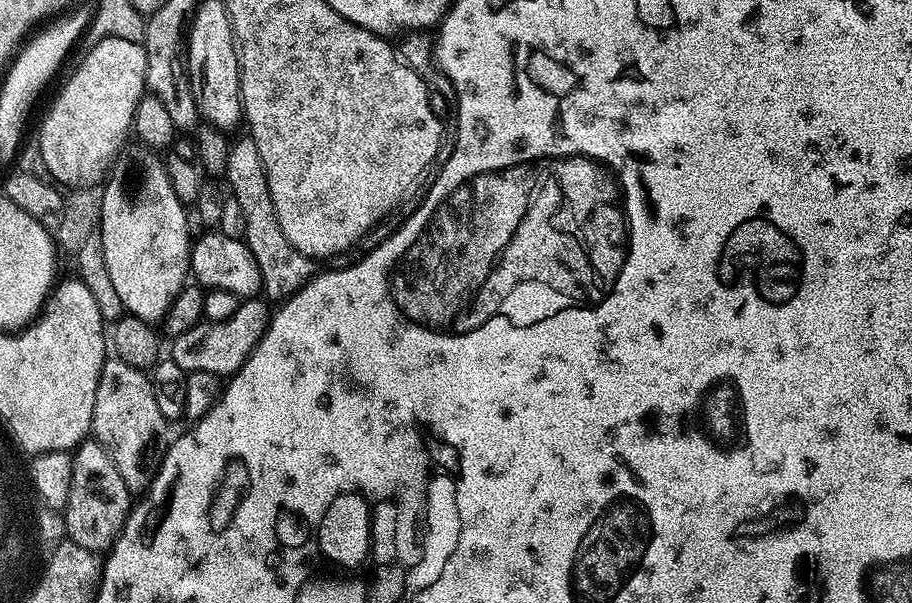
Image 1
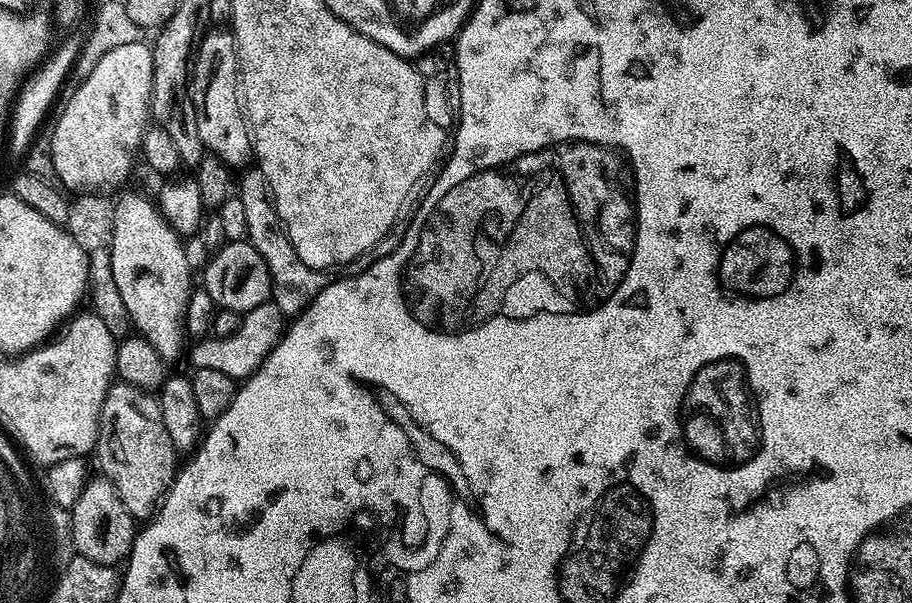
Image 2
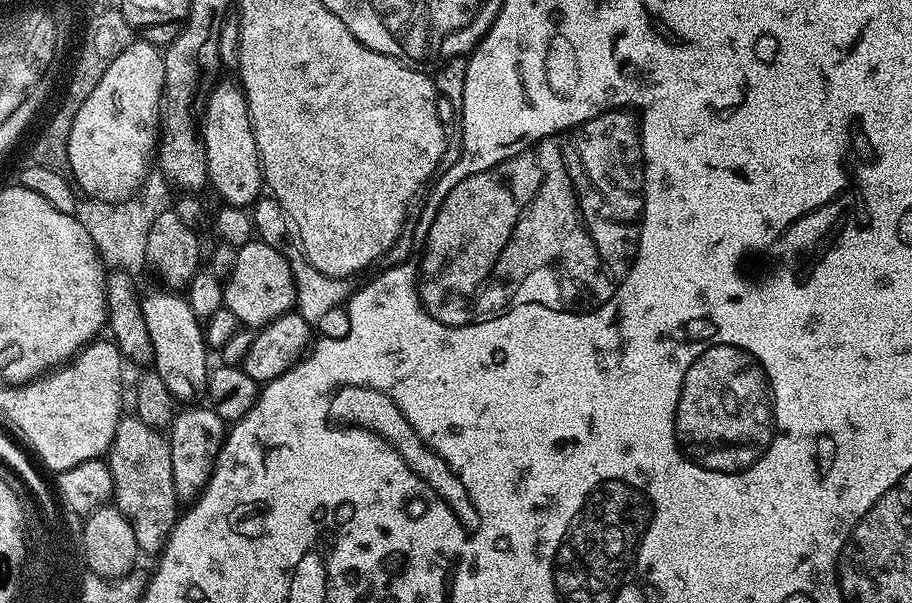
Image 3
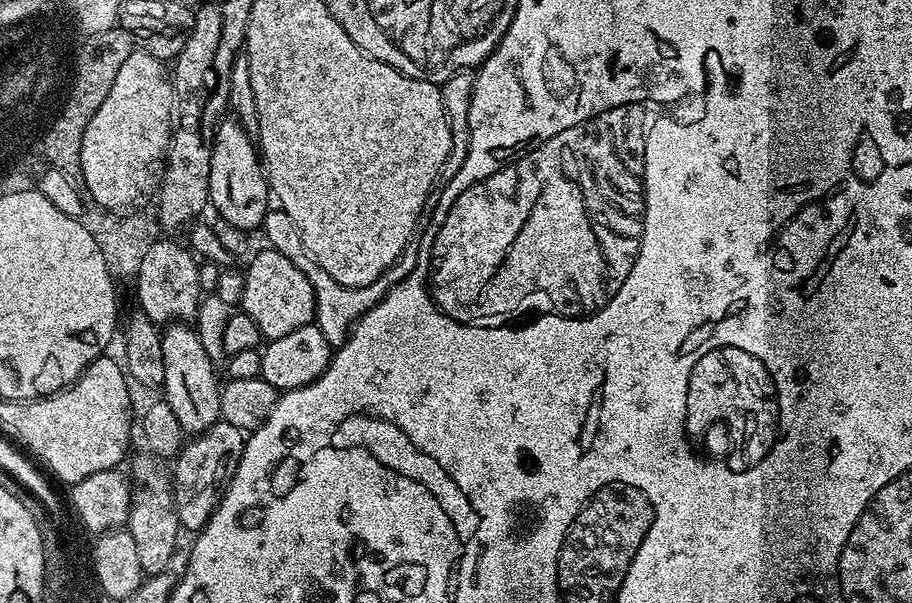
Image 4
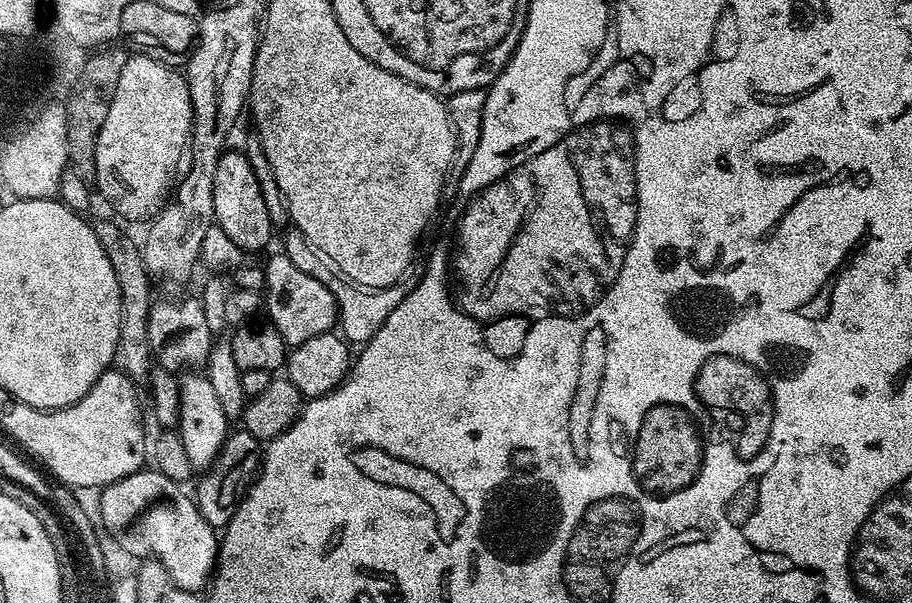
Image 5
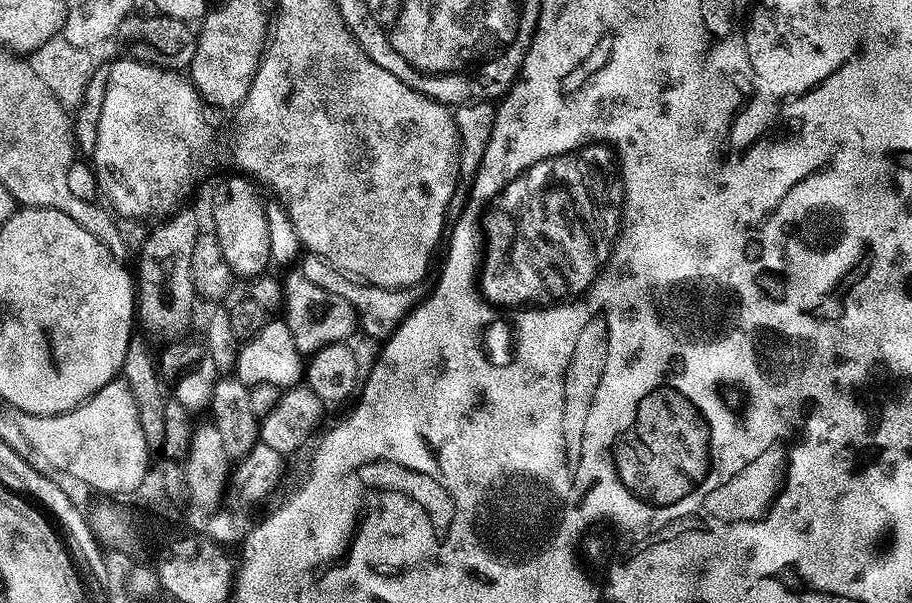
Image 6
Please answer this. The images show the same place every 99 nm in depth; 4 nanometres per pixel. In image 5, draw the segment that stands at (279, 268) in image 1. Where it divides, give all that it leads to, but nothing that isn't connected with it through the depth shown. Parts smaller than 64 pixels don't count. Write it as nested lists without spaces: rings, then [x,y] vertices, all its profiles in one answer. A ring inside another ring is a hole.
[[[295,230],[289,232],[289,236],[284,240],[283,255],[288,256],[290,262],[294,262],[294,266],[298,266],[298,270],[302,270],[302,274],[310,274],[310,278],[318,278],[318,282],[322,282],[322,286],[326,286],[326,290],[330,290],[330,294],[334,294],[338,313],[338,332],[348,341],[349,345],[363,346],[368,343],[370,338],[374,338],[374,334],[380,329],[382,322],[386,322],[386,318],[390,318],[393,310],[398,310],[398,306],[404,301],[406,294],[410,290],[414,290],[414,286],[418,286],[418,282],[424,277],[424,264],[414,262],[404,271],[404,279],[398,283],[385,288],[362,288],[341,276],[335,267],[313,248],[312,243],[303,234]]]

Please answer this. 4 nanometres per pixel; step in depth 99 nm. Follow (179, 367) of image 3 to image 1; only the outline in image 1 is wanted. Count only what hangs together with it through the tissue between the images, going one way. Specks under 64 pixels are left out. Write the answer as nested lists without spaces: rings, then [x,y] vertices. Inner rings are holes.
[[[129,151],[112,165],[104,183],[99,234],[102,238],[102,254],[106,258],[106,271],[122,298],[122,306],[129,316],[149,322],[163,321],[176,295],[184,289],[190,276],[192,244],[188,240],[188,216],[186,206],[174,194],[164,169],[164,160],[155,151]]]

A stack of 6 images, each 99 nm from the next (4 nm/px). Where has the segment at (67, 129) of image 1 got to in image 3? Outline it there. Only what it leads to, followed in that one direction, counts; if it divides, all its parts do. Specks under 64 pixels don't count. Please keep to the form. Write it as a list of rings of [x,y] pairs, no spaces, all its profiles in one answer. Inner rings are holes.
[[[136,38],[122,54],[118,55],[91,91],[86,102],[74,117],[70,129],[67,171],[75,187],[85,197],[102,202],[118,203],[136,195],[137,188],[150,171],[154,153],[158,148],[158,129],[162,124],[162,101],[164,98],[164,53],[149,40]]]

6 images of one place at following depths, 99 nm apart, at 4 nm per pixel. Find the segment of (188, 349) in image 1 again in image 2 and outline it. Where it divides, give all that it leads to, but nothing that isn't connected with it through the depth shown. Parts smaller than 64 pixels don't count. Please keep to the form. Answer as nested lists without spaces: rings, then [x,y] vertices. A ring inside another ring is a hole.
[[[269,302],[262,306],[254,306],[254,310],[241,315],[240,325],[234,334],[230,336],[209,335],[207,338],[197,339],[193,343],[196,345],[193,348],[191,345],[190,348],[191,367],[222,370],[222,374],[226,374],[231,380],[243,382],[259,370],[264,359],[278,346],[278,342],[284,337],[285,327],[286,317],[282,314],[282,310],[278,310],[276,304]]]

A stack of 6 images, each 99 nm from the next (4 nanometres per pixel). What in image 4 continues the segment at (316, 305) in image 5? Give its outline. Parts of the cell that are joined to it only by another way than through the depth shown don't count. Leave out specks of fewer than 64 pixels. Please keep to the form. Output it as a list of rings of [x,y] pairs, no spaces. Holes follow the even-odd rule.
[[[271,246],[264,249],[243,269],[244,289],[239,307],[258,326],[261,337],[265,341],[282,338],[282,334],[290,334],[290,330],[298,330],[298,326],[306,326],[316,319],[316,299],[310,286],[310,278],[286,258],[286,254],[278,254]]]

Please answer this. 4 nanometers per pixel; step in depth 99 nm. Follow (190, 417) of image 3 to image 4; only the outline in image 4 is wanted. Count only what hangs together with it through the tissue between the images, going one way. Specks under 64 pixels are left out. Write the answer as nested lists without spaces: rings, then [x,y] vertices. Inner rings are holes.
[[[219,419],[206,431],[193,435],[174,457],[172,465],[176,465],[170,468],[172,498],[177,522],[185,533],[199,532],[212,517],[212,511],[216,509],[218,503],[216,484],[224,486],[231,480],[232,472],[238,466],[240,455],[244,452],[245,439],[245,429],[230,426],[230,422]]]

